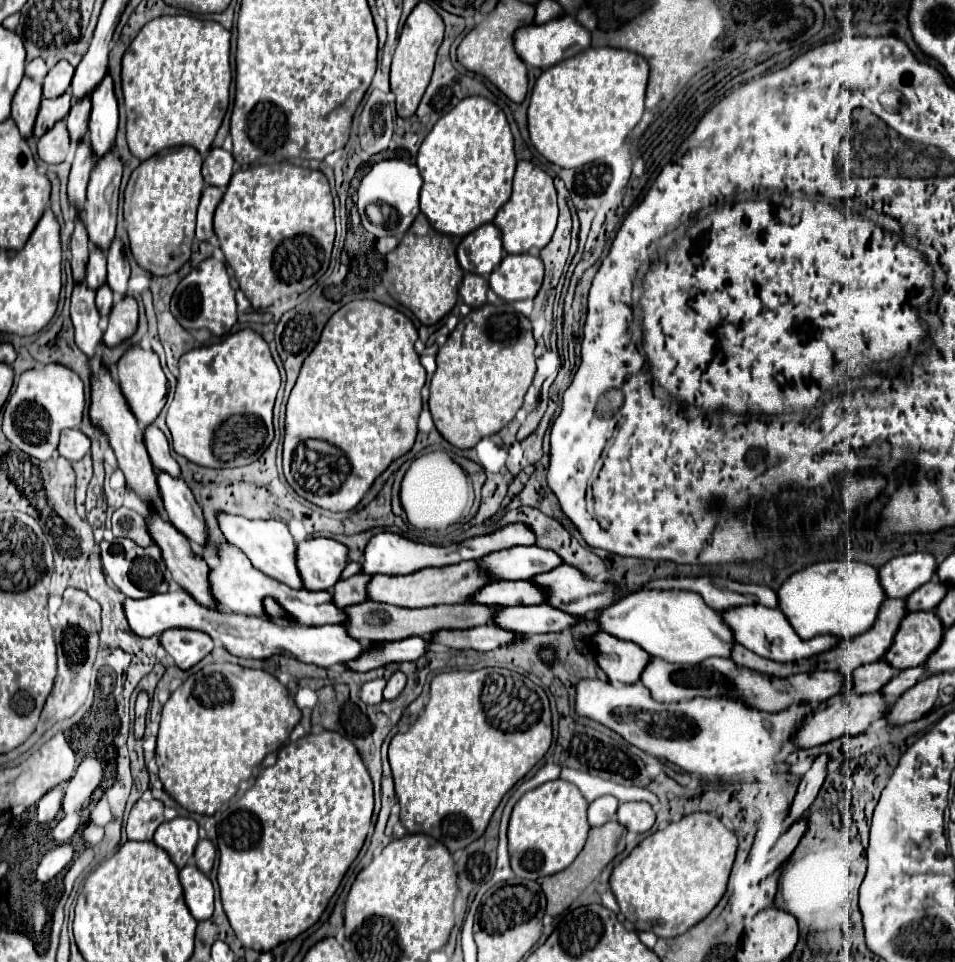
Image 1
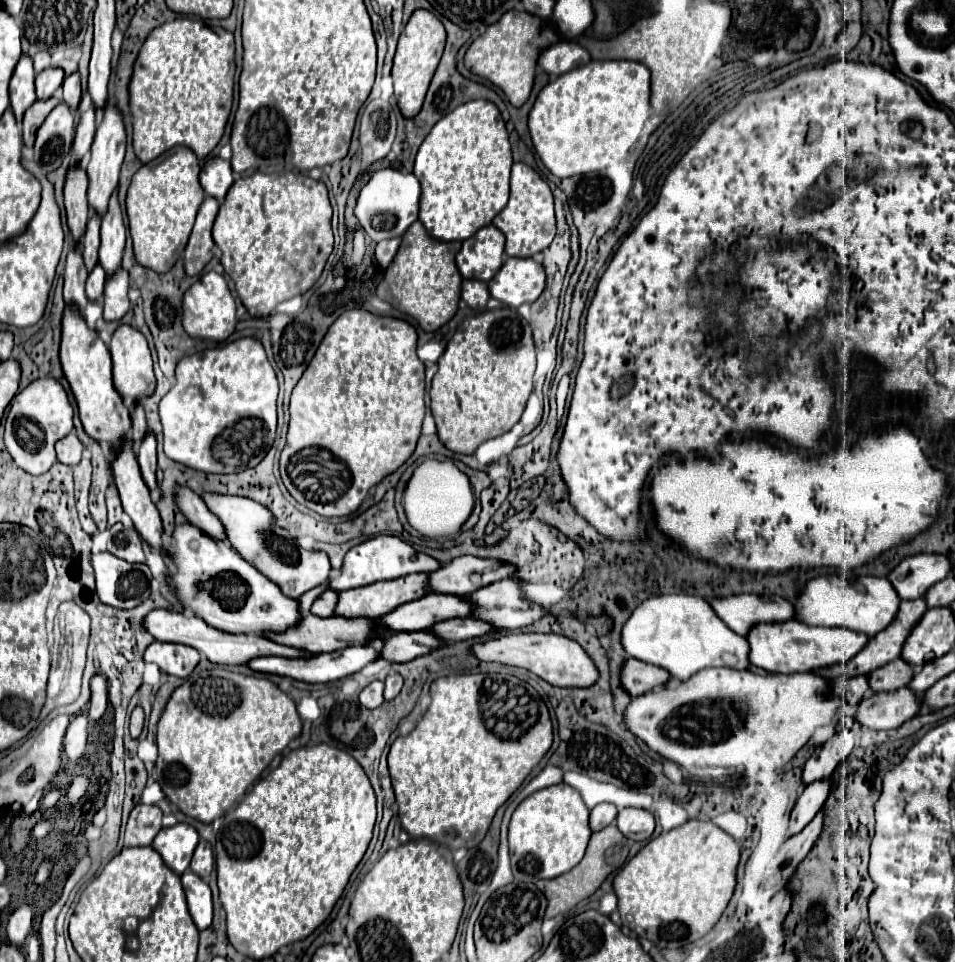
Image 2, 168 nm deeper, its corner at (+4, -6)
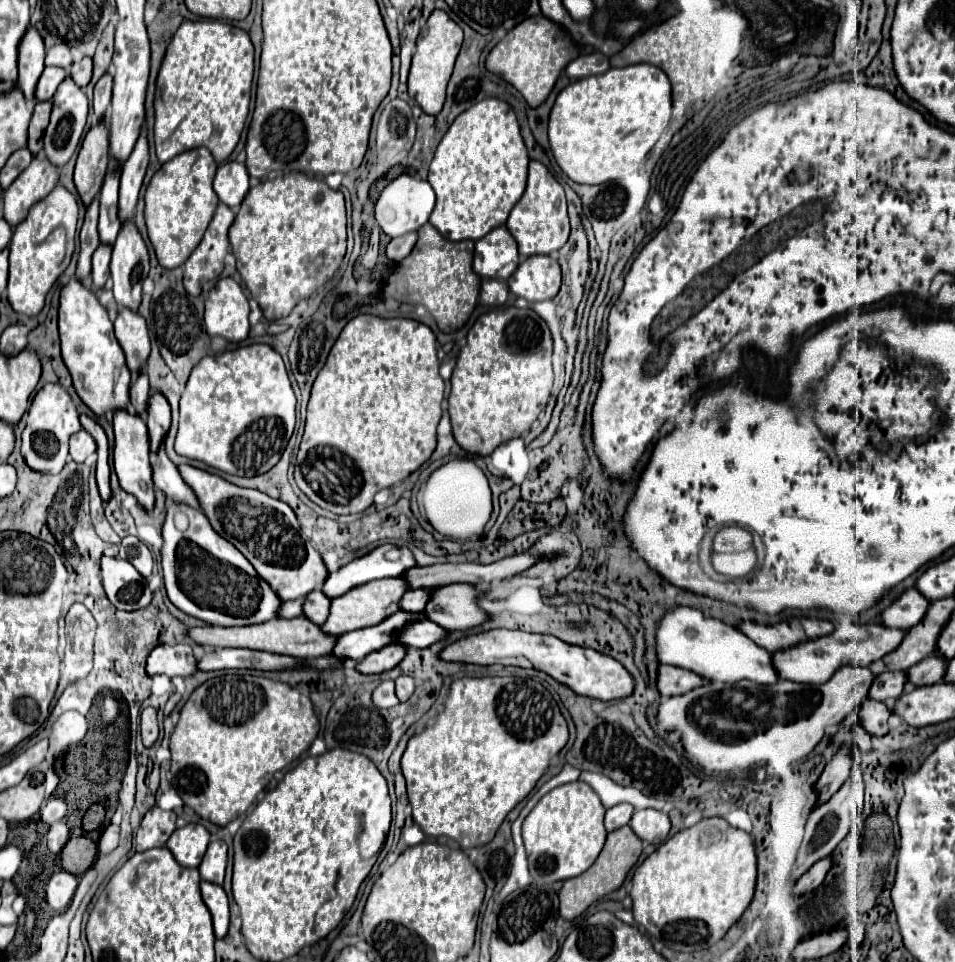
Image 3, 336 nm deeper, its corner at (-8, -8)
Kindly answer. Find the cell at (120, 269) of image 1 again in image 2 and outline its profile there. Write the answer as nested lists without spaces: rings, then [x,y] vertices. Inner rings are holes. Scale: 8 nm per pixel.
[[[117,190],[109,200],[109,208],[103,216],[101,224],[101,248],[99,248],[99,262],[107,274],[113,274],[121,266],[121,254],[125,246],[125,224],[121,216],[121,206],[117,198]]]

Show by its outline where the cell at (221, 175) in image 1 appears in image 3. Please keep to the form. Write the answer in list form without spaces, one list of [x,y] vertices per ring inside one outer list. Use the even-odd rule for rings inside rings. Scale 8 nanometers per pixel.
[[[235,160],[223,162],[217,168],[213,188],[221,202],[225,202],[229,208],[237,208],[249,190],[249,174],[245,164]]]

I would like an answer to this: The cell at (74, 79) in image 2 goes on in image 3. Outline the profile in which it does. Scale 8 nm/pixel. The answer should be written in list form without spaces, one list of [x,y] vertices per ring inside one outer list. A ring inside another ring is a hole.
[[[83,58],[81,62],[71,66],[71,78],[79,88],[85,88],[91,80],[91,58]]]

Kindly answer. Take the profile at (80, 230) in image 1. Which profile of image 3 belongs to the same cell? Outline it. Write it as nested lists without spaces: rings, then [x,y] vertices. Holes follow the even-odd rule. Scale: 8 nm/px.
[[[99,122],[87,132],[75,164],[73,180],[79,198],[83,200],[85,206],[89,206],[93,198],[101,192],[101,184],[105,180],[107,166],[109,166],[107,148],[109,148],[107,128],[105,122]]]

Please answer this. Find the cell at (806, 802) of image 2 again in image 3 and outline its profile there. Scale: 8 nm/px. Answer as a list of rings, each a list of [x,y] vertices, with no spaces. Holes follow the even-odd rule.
[[[839,748],[833,754],[831,762],[825,766],[825,770],[823,770],[823,774],[821,774],[821,778],[819,778],[817,786],[815,786],[817,796],[819,796],[815,808],[825,804],[845,784],[845,780],[849,778],[851,762],[853,762],[851,760],[851,748]]]

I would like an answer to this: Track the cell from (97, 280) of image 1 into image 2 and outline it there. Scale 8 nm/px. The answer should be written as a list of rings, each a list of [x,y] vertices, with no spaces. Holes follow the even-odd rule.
[[[93,214],[87,222],[85,234],[83,234],[83,260],[87,270],[93,270],[93,266],[97,264],[97,252],[99,252],[99,226],[101,226],[101,218],[99,214]]]

